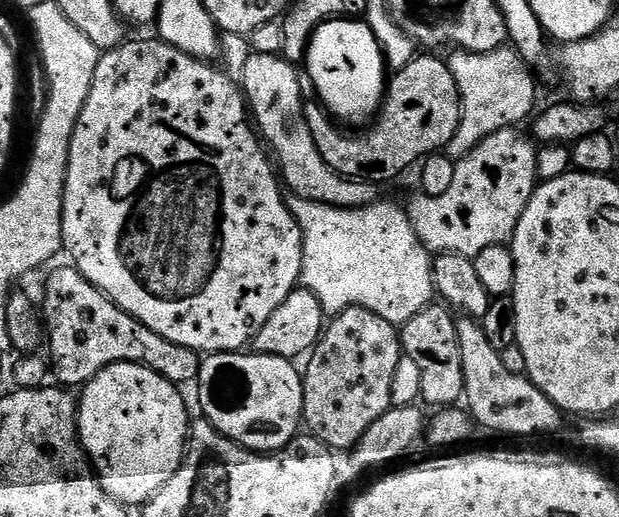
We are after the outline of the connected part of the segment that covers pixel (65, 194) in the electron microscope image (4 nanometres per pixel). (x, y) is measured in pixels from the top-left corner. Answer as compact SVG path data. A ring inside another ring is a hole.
M130 38L116 48L103 51L98 57L96 78L92 78L92 90L88 90L88 102L84 102L84 110L80 110L80 118L76 122L76 130L72 134L72 142L70 143L68 166L66 167L66 185L62 191L62 243L65 251L67 253L70 251L70 256L74 259L71 260L73 267L78 269L79 275L90 284L95 284L117 308L123 308L132 318L136 318L144 326L148 326L148 330L160 334L160 338L168 338L168 342L176 342L176 346L188 346L192 351L199 354L241 352L253 341L254 335L262 329L264 322L268 322L271 314L286 301L288 294L299 287L302 278L302 231L296 222L296 218L290 213L290 207L286 205L286 196L284 195L283 185L280 183L279 173L276 171L255 125L248 119L248 105L241 87L235 81L233 84L224 73L217 72L213 63L192 58L188 54L184 54L184 50L176 50L176 46L165 44L160 38L153 39L133 40L133 38Z

